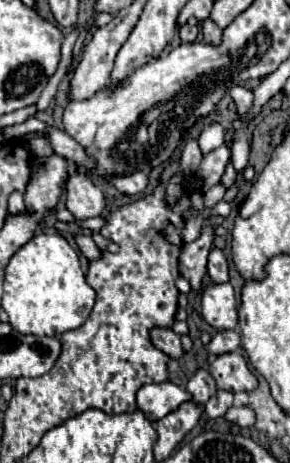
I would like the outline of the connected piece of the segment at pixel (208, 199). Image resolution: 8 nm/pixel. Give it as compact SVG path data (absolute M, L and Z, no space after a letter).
M223 183L213 185L213 187L207 191L207 195L205 195L205 205L207 205L207 207L213 207L215 203L219 203L219 201L223 199L225 191L227 191L227 187L225 187Z

